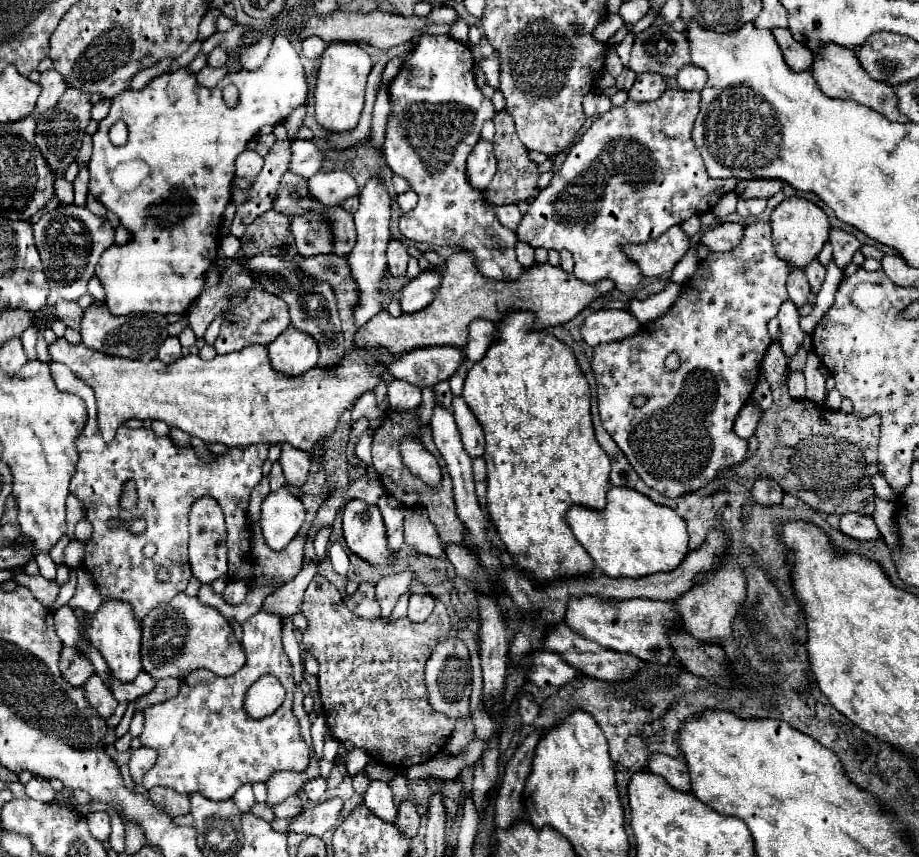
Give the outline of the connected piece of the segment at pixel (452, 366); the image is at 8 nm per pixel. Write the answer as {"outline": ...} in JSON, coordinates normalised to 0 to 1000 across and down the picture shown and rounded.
{"outline":[[[471,404],[471,406],[454,406],[434,418],[419,413],[417,420],[423,427],[421,432],[428,441],[462,453],[489,443],[493,434],[502,427],[502,422],[508,420],[508,415],[502,406]]]}

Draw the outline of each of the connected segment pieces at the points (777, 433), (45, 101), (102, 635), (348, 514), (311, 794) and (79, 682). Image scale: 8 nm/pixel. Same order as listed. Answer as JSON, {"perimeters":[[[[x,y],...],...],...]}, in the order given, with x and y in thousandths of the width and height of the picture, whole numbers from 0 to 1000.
{"perimeters":[[[[841,399],[830,420],[830,436],[841,450],[841,474],[828,485],[822,499],[826,525],[802,544],[806,558],[843,560],[852,574],[865,579],[889,597],[922,600],[933,597],[950,600],[950,569],[946,558],[954,548],[954,516],[956,516],[956,485],[933,488],[930,483],[906,481],[880,467],[861,467],[852,439],[856,420],[845,399]]],[[[60,79],[49,82],[45,86],[42,100],[45,100],[45,112],[42,112],[42,119],[40,119],[40,131],[51,131],[53,126],[60,126],[66,110],[73,105],[69,89]]],[[[112,700],[106,716],[97,721],[95,740],[99,744],[99,751],[110,761],[114,768],[121,786],[132,796],[143,796],[153,784],[153,765],[151,765],[151,749],[153,749],[153,728],[147,723],[145,712],[140,705],[129,700]]],[[[395,583],[378,586],[373,595],[373,625],[378,639],[399,658],[428,658],[430,644],[423,642],[419,609],[410,590]]],[[[343,908],[343,910],[336,910],[330,922],[332,922],[332,926],[334,926],[336,933],[347,936],[347,933],[351,933],[356,917],[354,917],[354,910],[351,908]]],[[[69,754],[66,758],[66,768],[64,768],[64,782],[69,786],[69,791],[79,798],[79,800],[90,800],[92,793],[97,793],[97,789],[101,789],[101,775],[92,768],[86,765],[79,756]]]]}

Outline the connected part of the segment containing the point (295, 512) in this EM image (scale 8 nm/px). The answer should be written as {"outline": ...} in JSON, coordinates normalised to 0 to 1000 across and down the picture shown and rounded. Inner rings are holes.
{"outline":[[[310,567],[295,574],[284,588],[284,616],[295,642],[308,642],[328,618],[330,607],[330,586],[312,574]]]}

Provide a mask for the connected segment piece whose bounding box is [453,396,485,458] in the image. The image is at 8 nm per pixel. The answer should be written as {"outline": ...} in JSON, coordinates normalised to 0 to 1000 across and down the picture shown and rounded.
{"outline":[[[502,462],[493,464],[493,481],[495,481],[495,492],[504,513],[504,523],[510,527],[513,534],[523,534],[528,530],[528,509],[515,481],[510,481],[510,474]]]}

